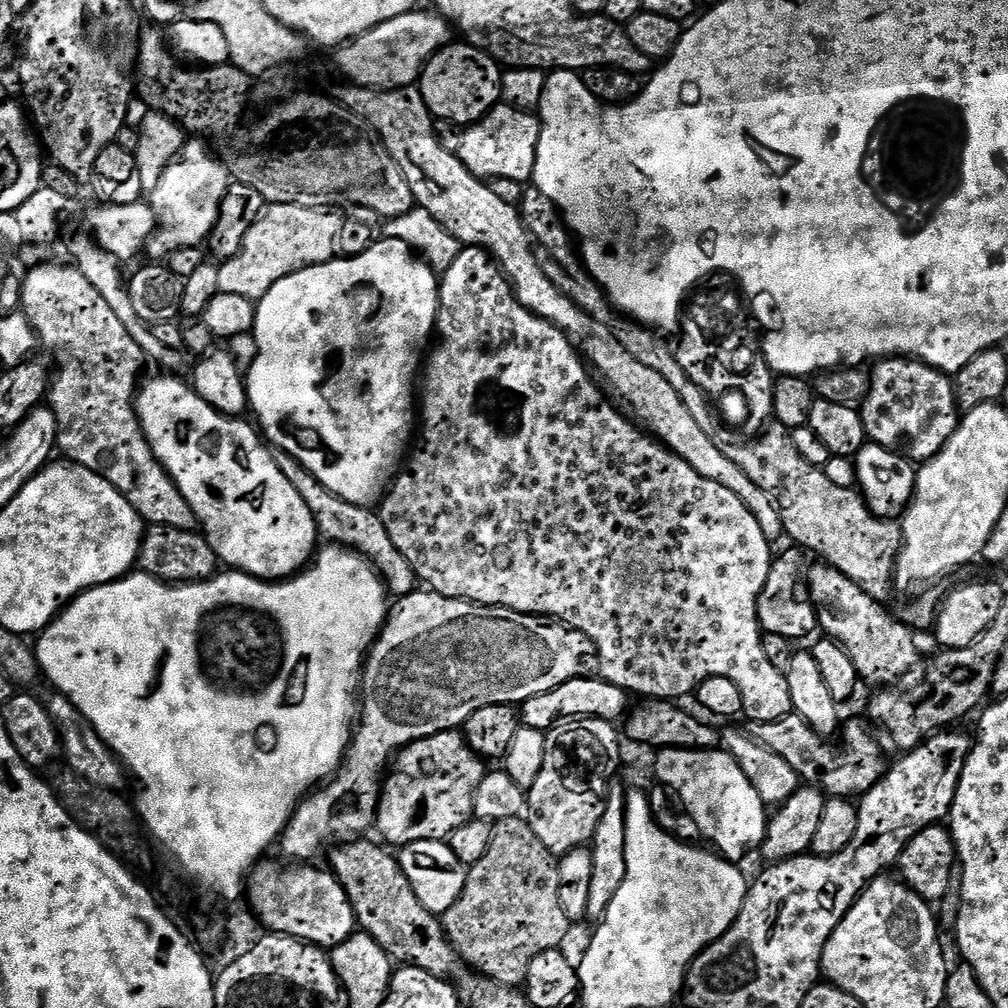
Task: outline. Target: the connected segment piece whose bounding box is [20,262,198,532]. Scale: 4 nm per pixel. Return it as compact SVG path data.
M45 262L35 265L32 272L24 280L24 289L20 292L20 300L24 317L32 324L39 343L52 351L54 359L60 363L60 373L55 373L50 384L46 400L52 413L56 416L56 448L64 451L73 464L86 466L86 470L94 470L110 486L114 486L134 506L141 520L148 524L174 526L178 530L193 531L198 521L194 510L190 510L190 502L182 498L178 486L170 478L164 465L156 460L150 442L144 437L140 428L140 420L136 416L135 399L138 385L141 383L140 371L146 365L144 351L126 334L126 326L118 319L118 314L110 310L106 298L90 286L86 274L82 274L71 263L52 264Z

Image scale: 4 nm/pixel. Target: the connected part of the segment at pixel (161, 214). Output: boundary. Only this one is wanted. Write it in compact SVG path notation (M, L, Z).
M192 138L184 145L184 149L171 160L158 182L158 186L150 194L152 213L156 215L156 230L151 240L146 245L146 252L153 261L160 262L172 255L173 252L183 248L199 248L208 239L218 222L218 214L222 206L222 198L226 198L226 190L230 183L230 172L224 168L208 153L208 148L203 139Z

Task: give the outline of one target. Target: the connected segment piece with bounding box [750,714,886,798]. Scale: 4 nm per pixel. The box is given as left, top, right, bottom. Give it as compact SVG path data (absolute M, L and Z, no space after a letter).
M793 714L786 718L778 718L778 722L762 722L752 724L750 735L762 746L778 754L805 785L816 785L832 798L848 798L855 794L863 794L871 790L886 771L884 752L878 741L863 720L852 720L843 725L844 741L840 748L835 748L825 737L814 731L800 716Z

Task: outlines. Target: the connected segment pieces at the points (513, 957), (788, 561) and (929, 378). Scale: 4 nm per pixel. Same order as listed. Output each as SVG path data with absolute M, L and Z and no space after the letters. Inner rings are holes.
M516 816L494 824L490 850L486 850L486 855L468 868L466 886L454 906L442 913L442 923L448 941L456 947L456 955L469 968L509 986L523 985L530 962L534 962L538 954L563 945L570 923L559 898L559 859L542 846L527 819Z
M788 546L781 556L779 553L770 566L766 586L756 599L756 613L762 622L763 631L769 637L772 635L781 636L784 640L804 640L812 631L817 631L816 608L808 595L803 555L805 553L796 546Z
M903 356L881 358L871 365L870 390L860 408L860 417L871 443L896 450L901 447L900 440L905 440L907 455L913 461L923 462L938 455L956 432L956 389L945 373L922 360Z

